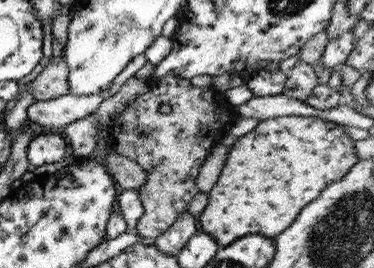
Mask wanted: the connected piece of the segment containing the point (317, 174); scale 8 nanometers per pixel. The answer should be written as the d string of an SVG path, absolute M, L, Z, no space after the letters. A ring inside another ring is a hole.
M283 116L261 121L252 132L241 136L233 144L233 150L227 156L227 164L219 175L219 182L208 193L209 204L197 216L199 231L213 236L219 248L252 234L276 237L289 228L299 212L311 200L315 200L321 190L341 179L358 163L353 141L341 125L321 117Z

